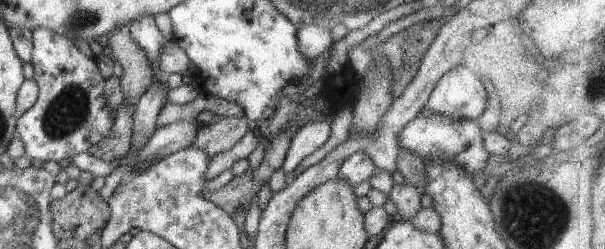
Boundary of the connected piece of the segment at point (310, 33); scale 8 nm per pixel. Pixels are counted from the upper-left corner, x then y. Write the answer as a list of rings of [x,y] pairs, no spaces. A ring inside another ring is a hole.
[[[308,24],[298,29],[298,51],[308,63],[315,63],[319,55],[333,46],[335,41],[331,38],[330,31],[316,24]]]

